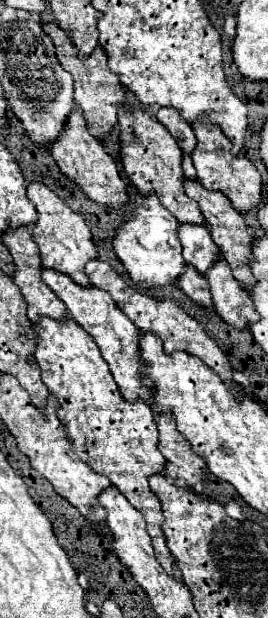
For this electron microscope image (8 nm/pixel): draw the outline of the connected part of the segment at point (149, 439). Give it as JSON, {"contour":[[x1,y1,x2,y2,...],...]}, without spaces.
{"contour":[[42,316,38,322,32,322,32,332,38,340,34,356,42,372,42,382,60,402,58,418,66,426,74,450,108,476,110,482,126,494,128,502,144,514,146,530,152,536,160,564,164,564,164,570,174,572,174,558,160,528,164,522,162,504,148,486,148,476,162,472,166,464,166,458,158,450,158,426,150,406,140,398,128,402,122,396,98,346,72,318,56,320]]}

